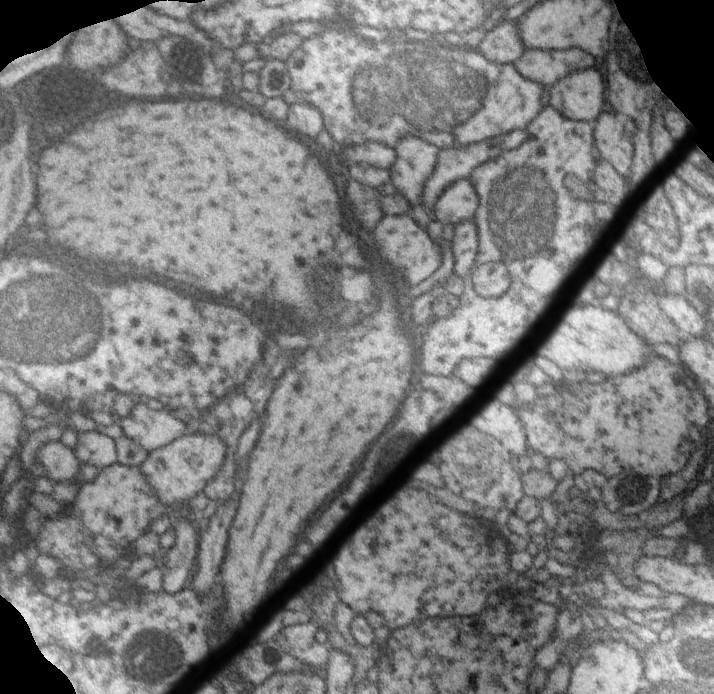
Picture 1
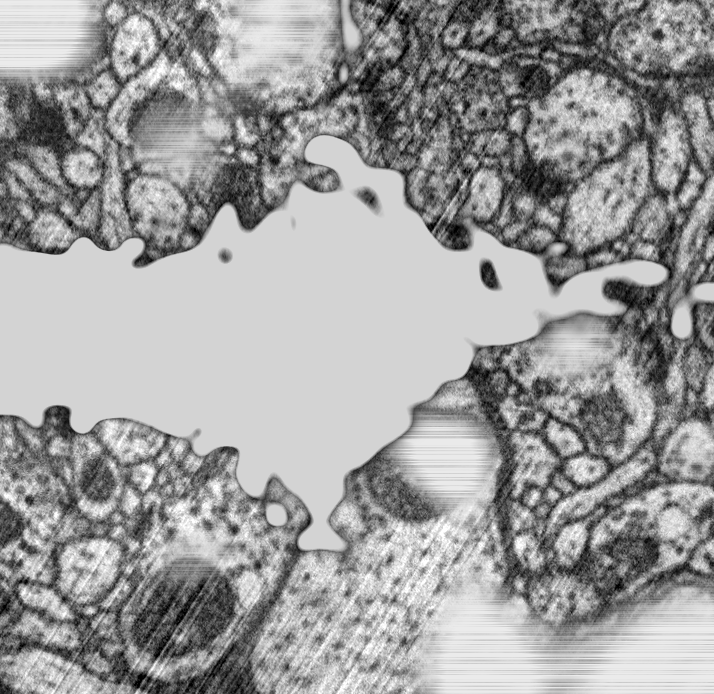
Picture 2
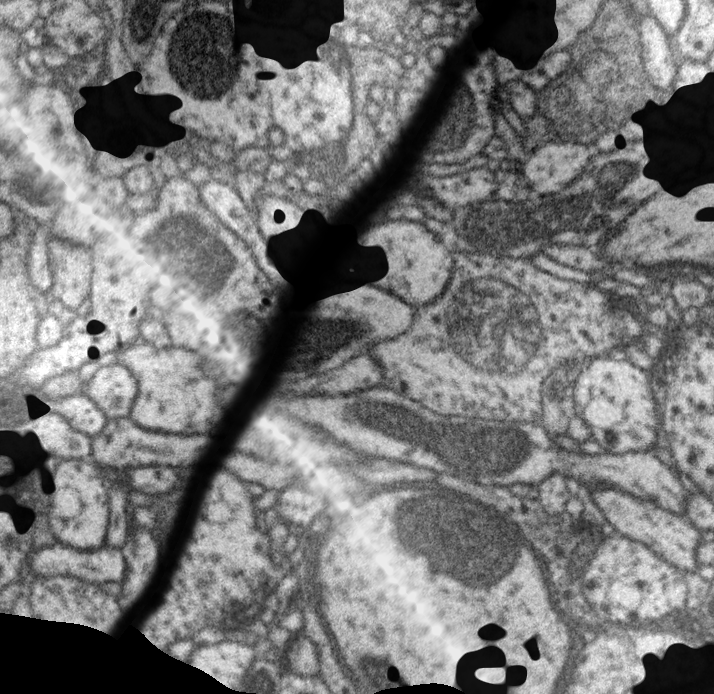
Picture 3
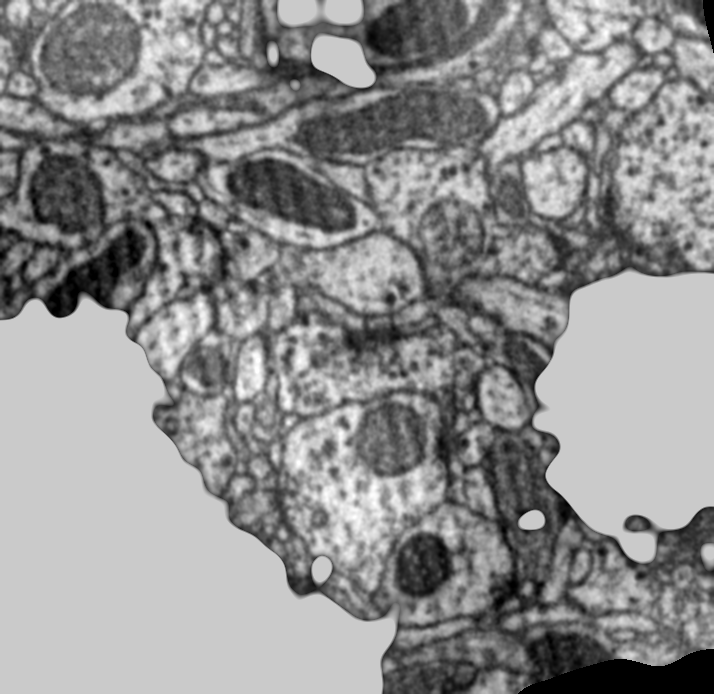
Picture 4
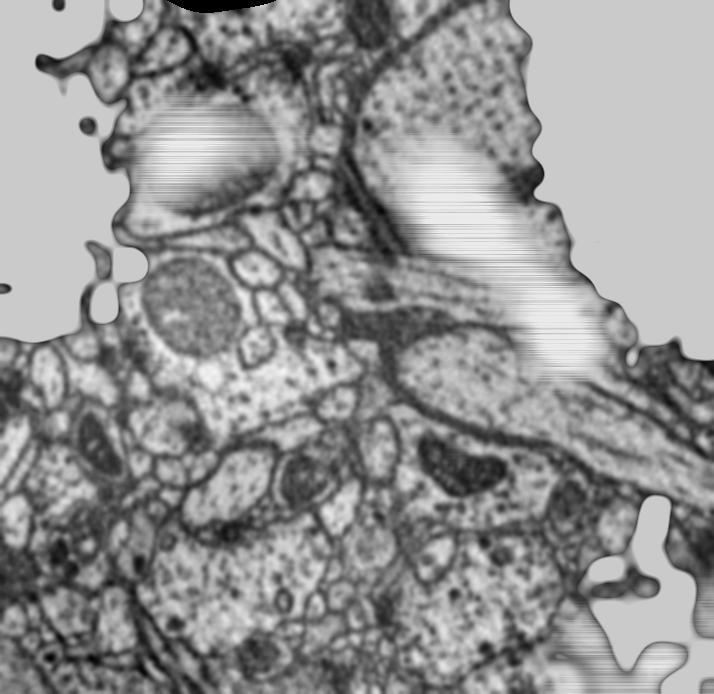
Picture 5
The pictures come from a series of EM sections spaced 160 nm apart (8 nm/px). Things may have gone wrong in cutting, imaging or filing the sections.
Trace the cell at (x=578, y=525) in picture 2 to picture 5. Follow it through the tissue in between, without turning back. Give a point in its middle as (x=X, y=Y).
(x=268, y=233)

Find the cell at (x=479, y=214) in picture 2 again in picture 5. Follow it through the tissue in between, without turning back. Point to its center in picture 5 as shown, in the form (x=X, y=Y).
(x=337, y=513)

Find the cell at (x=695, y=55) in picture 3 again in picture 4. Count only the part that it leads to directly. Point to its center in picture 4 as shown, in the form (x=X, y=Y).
(x=619, y=581)

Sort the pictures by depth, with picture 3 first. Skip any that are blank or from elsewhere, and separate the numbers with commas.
3, 4, 5, 1, 2

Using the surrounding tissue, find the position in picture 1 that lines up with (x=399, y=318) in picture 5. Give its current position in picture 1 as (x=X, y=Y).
(x=353, y=333)

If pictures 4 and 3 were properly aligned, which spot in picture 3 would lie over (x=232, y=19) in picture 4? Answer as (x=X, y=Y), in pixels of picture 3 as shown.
(x=275, y=539)

